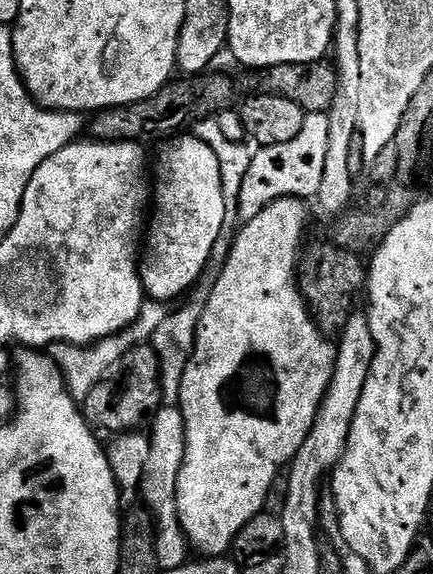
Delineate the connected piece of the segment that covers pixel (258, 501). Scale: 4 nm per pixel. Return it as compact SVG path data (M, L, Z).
M301 199L277 200L269 204L264 210L253 213L246 225L237 229L231 254L212 294L206 303L206 309L202 315L202 321L198 324L198 337L194 343L194 353L190 356L188 366L182 375L182 384L178 388L178 403L181 408L183 420L186 423L186 456L179 472L178 482L178 516L182 531L187 541L194 544L202 551L201 555L206 558L218 558L231 551L235 538L244 530L248 521L254 519L263 511L266 499L270 496L270 487L274 479L289 465L290 461L308 438L313 428L314 419L318 408L321 406L325 392L329 388L330 379L333 376L335 345L329 344L327 337L321 328L314 322L310 315L302 293L298 291L296 283L296 269L302 244L302 231L306 228L306 208Z

